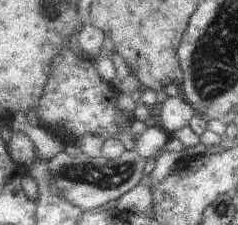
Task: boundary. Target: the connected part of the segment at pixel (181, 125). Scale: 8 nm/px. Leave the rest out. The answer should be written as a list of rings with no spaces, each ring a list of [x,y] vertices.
[[[183,95],[169,97],[164,103],[161,112],[161,123],[163,130],[175,136],[177,132],[181,132],[189,127],[191,120],[199,115],[195,108],[183,98]]]

